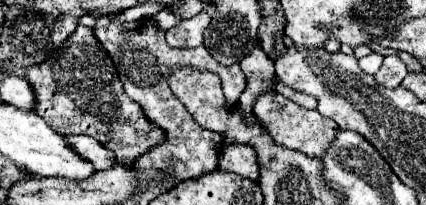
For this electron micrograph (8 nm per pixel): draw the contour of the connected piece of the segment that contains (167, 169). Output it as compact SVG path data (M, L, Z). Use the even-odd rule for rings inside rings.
M99 16L97 24L93 26L93 36L101 42L101 46L107 50L111 56L119 78L125 86L125 92L131 96L131 100L137 100L147 114L147 118L163 128L167 132L165 144L159 148L153 148L145 156L141 156L135 162L137 172L147 172L157 176L163 172L165 176L183 182L189 178L197 178L205 172L211 172L217 168L217 156L221 154L223 140L217 132L201 128L193 116L187 112L187 108L173 96L167 76L171 68L175 66L197 66L201 70L211 70L215 72L221 82L223 82L223 92L227 98L227 106L235 106L241 92L245 90L245 74L239 64L233 66L223 66L219 64L205 46L197 48L171 48L165 40L165 30L159 28L153 20L137 20L137 22L115 22L115 16ZM165 152L165 154L163 154Z

